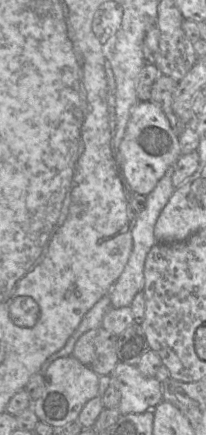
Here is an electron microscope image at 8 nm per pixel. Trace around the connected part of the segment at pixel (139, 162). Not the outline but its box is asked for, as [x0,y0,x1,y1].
[117,101,181,195]

